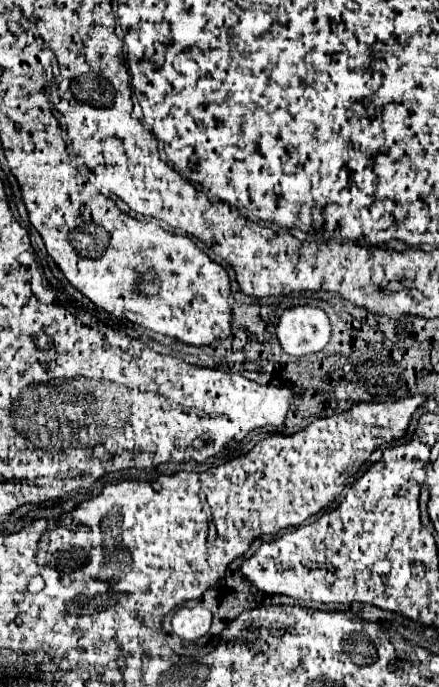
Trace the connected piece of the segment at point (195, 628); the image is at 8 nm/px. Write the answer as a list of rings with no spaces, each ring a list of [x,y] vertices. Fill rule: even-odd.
[[[200,607],[179,608],[172,617],[172,629],[178,637],[188,639],[188,641],[196,641],[200,637],[204,637],[210,629],[210,621],[212,621],[212,613],[204,613],[204,609]],[[208,615],[208,619],[206,619]]]

